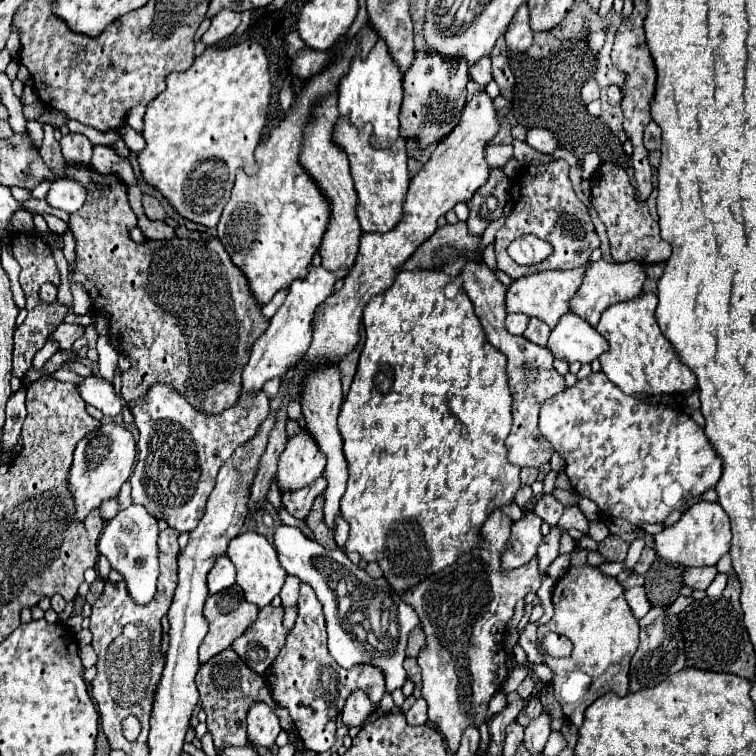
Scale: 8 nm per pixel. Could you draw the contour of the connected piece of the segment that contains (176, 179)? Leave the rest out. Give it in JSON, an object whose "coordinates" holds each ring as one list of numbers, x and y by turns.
{"coordinates":[[245,40,227,50,207,48,201,56,195,58,193,66,187,72,173,72,167,76,165,92,161,92,149,106,143,118,143,138,145,148,137,154,143,180,157,188,171,208,197,224,215,228,223,206,229,200,235,172,243,168,247,174,257,172,257,162,253,152,261,140,261,130,267,120,271,76,269,60,265,50,253,42]]}

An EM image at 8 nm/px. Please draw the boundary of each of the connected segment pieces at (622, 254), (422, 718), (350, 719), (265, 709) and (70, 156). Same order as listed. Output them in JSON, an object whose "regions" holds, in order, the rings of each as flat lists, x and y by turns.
{"regions":[[[601,164,591,176,591,206,599,212,599,220,607,228,607,238,611,244,611,256,615,262,667,262,671,254,669,244,659,236,659,224,649,216,647,204,633,198,633,184,627,172,617,164]],[[417,698,415,704,407,710,407,722,411,726,421,726,427,722,427,702,423,698]],[[355,690,349,694,345,708,341,712,341,720,347,726,359,726,369,714,373,712,373,704,367,698,367,694,363,690]],[[255,702,247,710,247,736,251,744,271,748,281,732,275,710,265,702]],[[67,134,61,138,61,152,67,164,71,166,89,166,91,154,93,154,93,146,89,144,89,140,83,134]]]}

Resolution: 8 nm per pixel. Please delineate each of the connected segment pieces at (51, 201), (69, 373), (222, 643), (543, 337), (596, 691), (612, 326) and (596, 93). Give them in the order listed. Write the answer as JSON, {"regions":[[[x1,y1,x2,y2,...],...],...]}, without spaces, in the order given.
{"regions":[[[71,178,51,182,51,190,47,194,47,204,65,212,77,212,85,202,85,188]],[[60,368,57,372,50,374,52,378,59,381,69,381,78,384,82,381,82,377,68,368]],[[237,584,209,596,203,610,209,632,199,646,199,662,205,664,215,654,229,648,233,640,241,636,249,624,253,624,257,612,259,608,255,604,243,600,241,588,237,588]],[[531,318,531,320,529,320,529,328,525,330,523,336,529,338,529,342,533,342,533,344,545,346,545,344,547,344,547,338,549,338,549,332,551,332,551,328,549,328,545,322]],[[571,566,565,576,561,576,555,582,553,588,553,606,555,606,555,616,549,624,539,628,539,636,547,632,557,632,565,634,573,642,573,654,569,658,545,658,545,664,553,670,553,688,561,686,561,682,567,678,569,672,581,670,587,672,593,682,587,690,587,694,575,702,575,704,565,704,561,702,563,714,579,726,583,722,583,714,589,704,593,704,599,696,605,692,623,692,623,696,629,692,629,660,633,652,637,650,639,644,639,624,637,618,633,616,627,600,625,600,625,588,617,582,617,578,603,574,595,566]],[[641,294,637,300,621,302,605,310,597,324,597,332,609,342,609,352,601,356,601,368,605,376,619,386,625,394,689,394,697,388,695,376,677,360,671,344,659,330,655,320,657,296]],[[589,80,589,82,581,88,581,98,583,98,583,102,585,102,585,104,589,104,589,102,597,100,599,96,601,96,601,90,599,90,599,86,597,86,597,82,595,82,595,80]]]}

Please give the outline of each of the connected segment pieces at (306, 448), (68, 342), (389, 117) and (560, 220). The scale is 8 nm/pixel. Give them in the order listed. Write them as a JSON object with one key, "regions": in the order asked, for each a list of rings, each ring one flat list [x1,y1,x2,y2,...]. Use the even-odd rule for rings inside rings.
{"regions":[[[301,430,287,440,285,450,279,456,279,490,297,490,311,484,325,470,325,454,313,444,313,436]],[[63,322,63,324,53,332,51,340,55,340,55,342,59,344,59,348,67,350,67,348,73,346,73,342,75,342,77,336,83,336,83,328,81,328,81,326,71,326,71,324,65,324,65,322]],[[379,38,367,58,353,56,349,72,339,80,339,112,349,114,351,122,361,128,363,124,373,124,373,144,387,146,399,138,399,112,403,102,403,74,395,60,391,58,387,44]],[[555,160,553,164,533,164,527,166,515,180,511,188,511,200,513,200,513,212,505,220,505,224,499,228,495,236,495,254,499,270,509,274,513,280,521,276,529,276,543,270,571,270,581,264,585,264,595,248,599,248,599,238,593,230,589,210,587,206,575,196,569,180,569,164,565,160],[525,234,533,234,541,240,547,240,553,244,555,252,541,264,535,266,519,266,513,262,513,258,507,254,507,246]]]}

